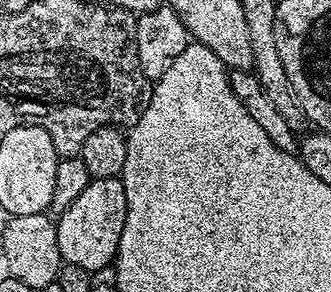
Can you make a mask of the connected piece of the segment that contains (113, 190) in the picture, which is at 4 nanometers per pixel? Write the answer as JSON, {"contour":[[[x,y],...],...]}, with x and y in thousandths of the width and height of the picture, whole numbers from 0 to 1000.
{"contour":[[[369,606],[278,610],[257,658],[245,658],[245,671],[233,671],[233,685],[181,729],[166,760],[172,849],[190,894],[278,932],[338,908],[360,856],[381,736],[384,688]]]}

